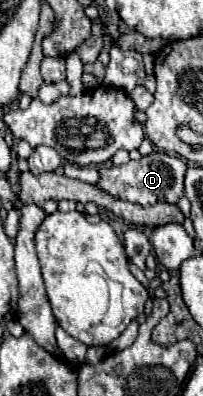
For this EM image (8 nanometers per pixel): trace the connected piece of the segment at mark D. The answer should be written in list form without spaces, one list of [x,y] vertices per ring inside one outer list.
[[[154,151],[150,155],[144,155],[140,161],[130,161],[120,167],[104,167],[100,169],[100,183],[98,187],[108,191],[110,195],[118,195],[120,199],[130,199],[140,205],[154,205],[158,201],[178,203],[178,199],[184,195],[184,171],[186,163],[184,159],[168,153]]]

